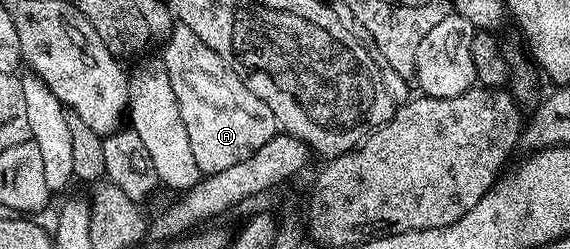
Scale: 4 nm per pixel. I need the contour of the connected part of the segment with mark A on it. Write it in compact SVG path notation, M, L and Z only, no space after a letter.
M177 23L167 36L162 59L169 71L178 110L186 124L194 159L201 173L230 170L230 166L246 162L250 154L278 135L278 125L274 114L270 114L270 106L258 99L239 74L222 62L222 58L218 58L218 54L214 54L214 50L194 34L194 30Z

